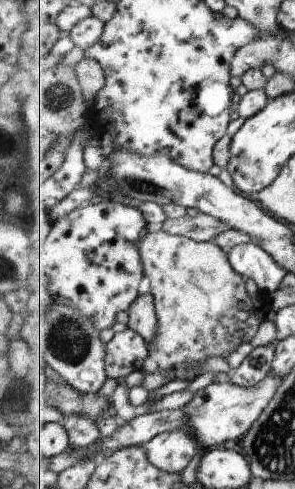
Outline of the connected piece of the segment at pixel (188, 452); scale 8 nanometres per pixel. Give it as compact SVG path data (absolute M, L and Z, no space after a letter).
M187 427L157 435L144 447L147 448L149 460L169 473L181 473L202 448Z

